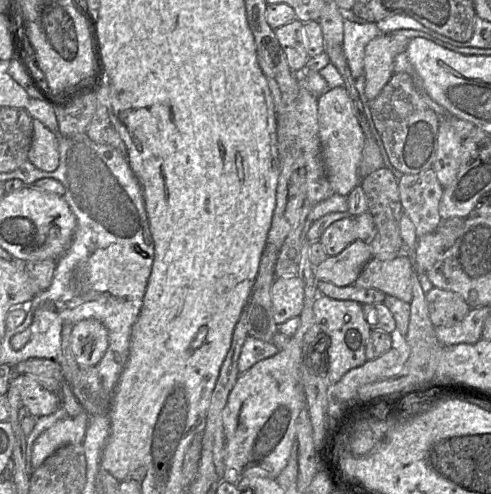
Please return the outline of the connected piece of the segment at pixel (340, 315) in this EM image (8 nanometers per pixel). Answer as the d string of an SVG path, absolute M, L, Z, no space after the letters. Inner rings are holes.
M318 294L313 302L314 322L323 337L327 337L328 386L336 383L349 370L359 367L366 360L365 348L371 328L366 322L363 305L352 300L336 300Z

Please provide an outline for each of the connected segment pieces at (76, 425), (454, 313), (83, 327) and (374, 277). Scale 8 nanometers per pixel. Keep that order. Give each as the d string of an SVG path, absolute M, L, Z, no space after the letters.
M83 411L75 417L58 421L43 432L32 447L32 469L39 468L50 455L64 445L82 444L88 423L89 415Z
M437 287L429 290L425 299L429 318L435 328L460 322L470 310L459 294Z
M82 320L73 325L71 349L79 367L96 366L108 348L108 333L97 320Z
M399 253L391 260L380 260L372 257L354 282L354 285L377 289L386 295L410 303L413 272L414 267L407 254Z

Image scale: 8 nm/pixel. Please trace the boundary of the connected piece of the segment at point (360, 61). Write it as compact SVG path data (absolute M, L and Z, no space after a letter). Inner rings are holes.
M343 22L343 51L353 78L364 77L364 54L367 44L384 34L375 23Z

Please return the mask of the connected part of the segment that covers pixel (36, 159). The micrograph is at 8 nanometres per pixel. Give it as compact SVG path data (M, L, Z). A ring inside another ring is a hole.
M33 119L33 137L28 160L38 169L53 172L59 165L58 133Z

